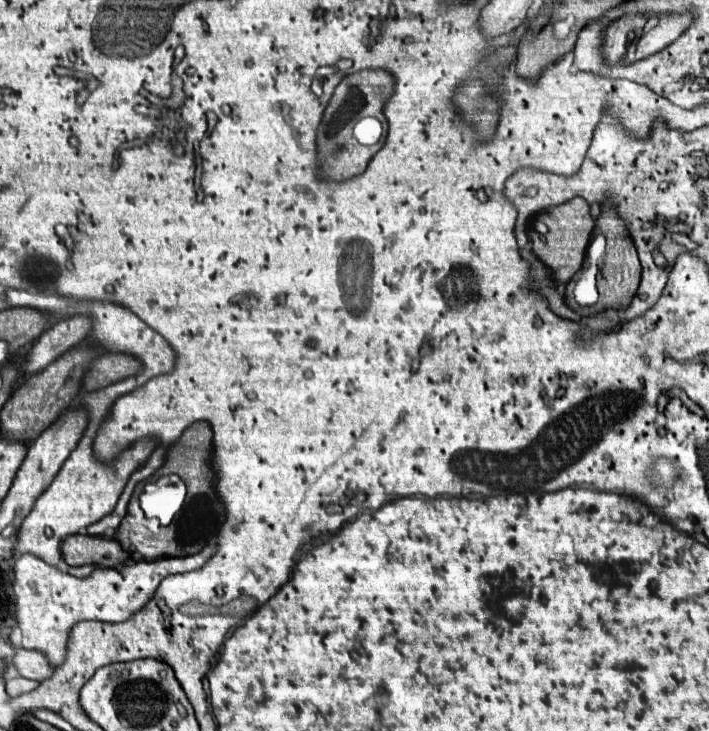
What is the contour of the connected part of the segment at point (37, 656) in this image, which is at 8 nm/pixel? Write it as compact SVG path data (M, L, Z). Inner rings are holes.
M18 648L16 652L18 654L14 658L14 666L18 668L18 672L24 678L30 678L30 680L36 680L36 682L42 682L42 680L50 678L52 666L50 666L48 658L42 652L24 650L24 648Z

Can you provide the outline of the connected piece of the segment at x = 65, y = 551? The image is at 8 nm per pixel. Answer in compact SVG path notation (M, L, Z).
M74 534L62 540L62 558L68 566L96 564L108 568L126 562L130 556L112 538Z

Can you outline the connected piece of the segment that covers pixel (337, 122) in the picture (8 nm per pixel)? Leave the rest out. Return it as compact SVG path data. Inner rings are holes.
M360 70L354 74L344 76L344 80L336 86L336 92L332 96L332 100L326 106L322 124L318 128L318 162L322 166L322 178L328 180L348 180L360 172L364 172L364 168L368 166L368 160L372 154L376 154L382 144L384 144L384 134L382 138L374 144L374 146L364 146L360 144L354 134L352 128L354 124L364 118L364 116L372 116L378 118L384 126L386 132L386 118L382 114L382 94L378 94L378 90L382 90L382 94L390 94L392 92L392 80L388 76L388 72L384 70Z

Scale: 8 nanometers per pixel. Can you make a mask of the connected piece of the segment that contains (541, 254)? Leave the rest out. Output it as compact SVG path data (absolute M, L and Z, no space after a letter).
M572 198L556 208L548 208L544 214L538 216L538 220L546 222L548 226L548 234L540 236L540 242L532 242L534 244L534 252L536 256L554 272L554 280L556 284L562 282L570 282L572 276L582 268L584 256L586 256L586 248L590 242L590 234L596 226L592 214L590 214L590 206L584 198Z

